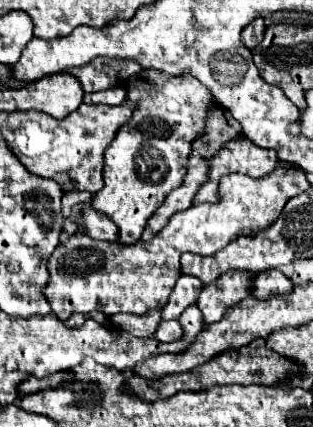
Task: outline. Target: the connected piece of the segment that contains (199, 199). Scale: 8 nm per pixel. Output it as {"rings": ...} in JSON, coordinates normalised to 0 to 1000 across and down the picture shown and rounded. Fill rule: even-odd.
{"rings":[[[757,316],[725,330],[700,358],[668,377],[661,424],[636,438],[617,461],[617,480],[693,475],[700,471],[700,424],[725,405],[783,405],[796,415],[847,415],[891,386],[879,349],[827,349],[789,330],[789,321]]]}

